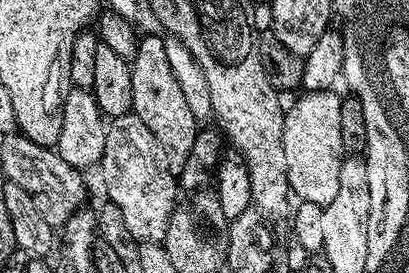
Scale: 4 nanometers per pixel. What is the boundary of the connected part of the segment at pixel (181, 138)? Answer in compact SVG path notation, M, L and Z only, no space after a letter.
M162 36L142 37L138 41L138 51L130 61L131 106L133 115L141 118L159 145L162 159L169 171L179 174L187 160L191 158L193 142L197 135L197 121L189 110L188 103L181 92L181 86L173 76L166 53L167 40Z

